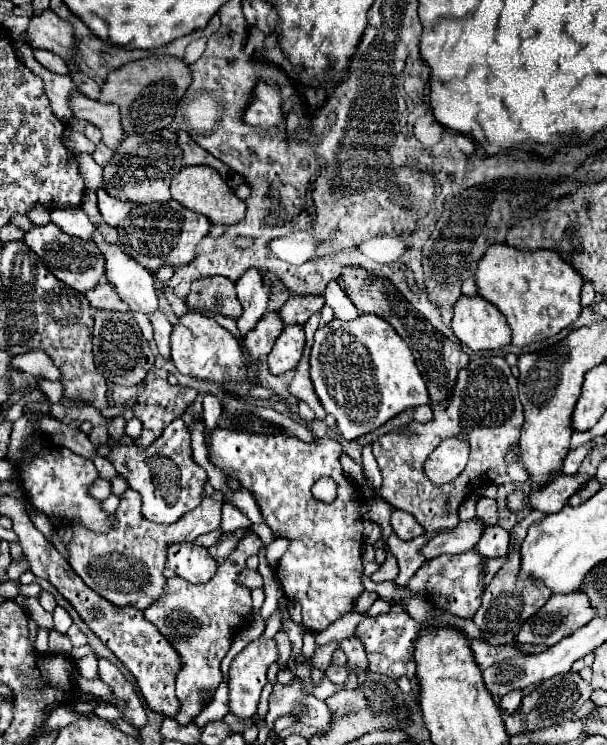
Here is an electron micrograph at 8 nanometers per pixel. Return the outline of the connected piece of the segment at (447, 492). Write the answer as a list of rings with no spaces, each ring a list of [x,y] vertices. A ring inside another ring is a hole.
[[[484,355],[472,359],[468,367],[458,371],[456,385],[446,401],[432,403],[432,419],[426,423],[410,421],[398,431],[390,431],[372,443],[374,457],[382,471],[380,497],[394,509],[408,511],[426,531],[454,529],[458,525],[458,497],[482,487],[484,483],[524,483],[528,471],[520,459],[520,433],[524,423],[524,407],[518,397],[516,377],[504,357]],[[464,433],[472,445],[472,453],[466,469],[458,479],[446,485],[434,485],[424,473],[424,461],[428,455],[450,437]],[[508,451],[516,451],[516,461],[506,463]]]

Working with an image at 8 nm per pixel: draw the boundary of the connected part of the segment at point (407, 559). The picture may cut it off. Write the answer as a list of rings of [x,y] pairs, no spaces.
[[[392,531],[387,544],[390,545],[390,551],[392,551],[392,555],[396,557],[398,565],[400,565],[400,573],[398,573],[398,577],[394,582],[400,582],[400,585],[404,585],[406,581],[410,581],[410,577],[424,563],[422,547],[426,543],[428,543],[426,535],[420,535],[420,537],[412,539],[412,541],[400,541],[400,538]]]

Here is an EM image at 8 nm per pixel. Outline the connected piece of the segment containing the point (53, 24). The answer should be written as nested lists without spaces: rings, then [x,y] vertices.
[[[50,9],[44,11],[40,17],[32,17],[28,33],[32,47],[58,53],[62,59],[76,59],[78,49],[72,25],[60,19]]]

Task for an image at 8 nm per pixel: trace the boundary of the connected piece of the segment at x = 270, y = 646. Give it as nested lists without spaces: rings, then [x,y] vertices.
[[[258,637],[238,653],[230,665],[230,713],[252,719],[258,709],[260,693],[266,685],[266,671],[278,659],[274,639]]]

